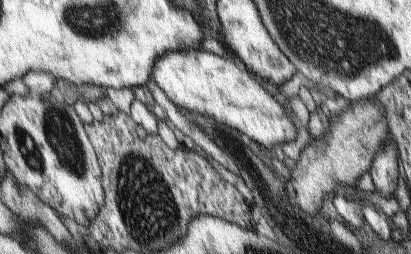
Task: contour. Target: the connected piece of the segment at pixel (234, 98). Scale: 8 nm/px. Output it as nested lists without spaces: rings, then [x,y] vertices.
[[[200,48],[180,49],[163,54],[151,77],[174,106],[224,123],[258,142],[266,152],[271,153],[276,144],[296,138],[296,126],[284,110],[285,105],[268,94],[252,72],[238,68],[236,62],[228,60],[228,57],[222,58]]]

